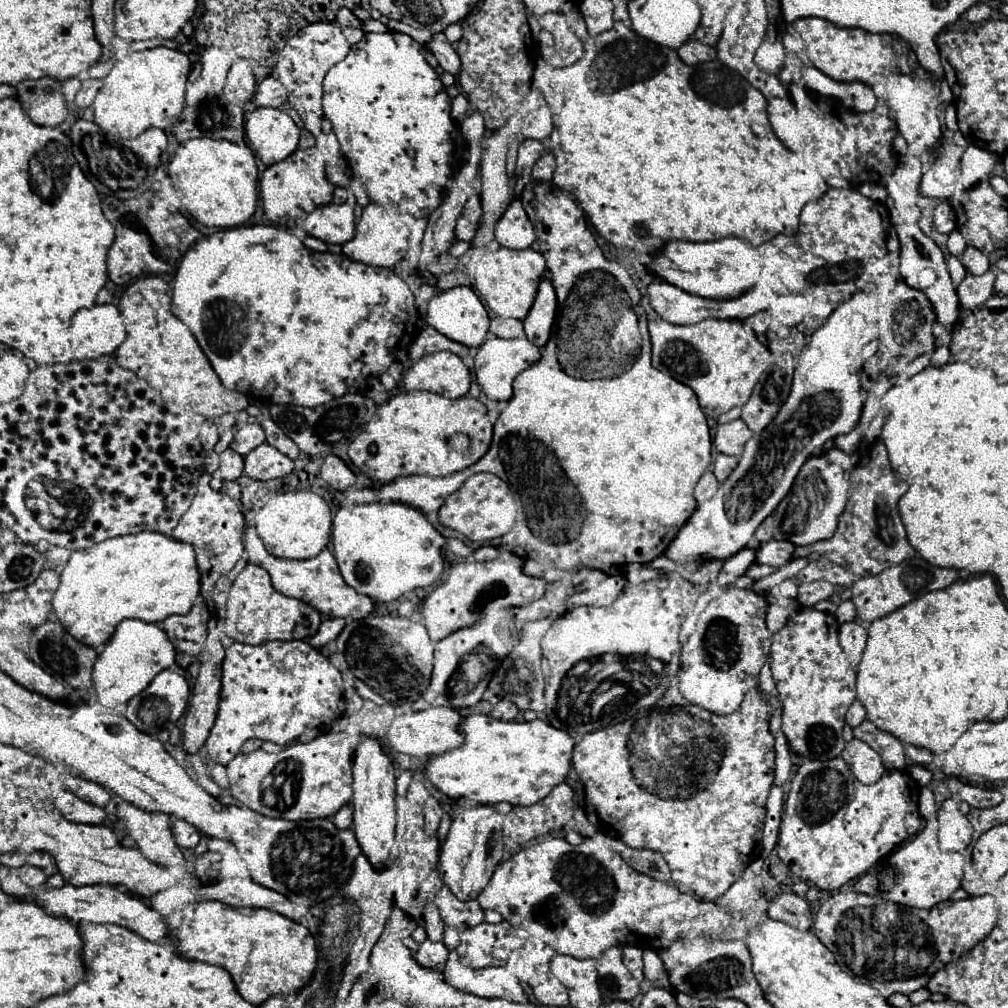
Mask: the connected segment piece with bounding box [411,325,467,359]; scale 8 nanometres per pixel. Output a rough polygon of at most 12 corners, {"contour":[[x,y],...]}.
{"contour":[[431,325],[423,327],[411,345],[411,357],[419,359],[441,349],[457,357],[467,347],[441,335]]}

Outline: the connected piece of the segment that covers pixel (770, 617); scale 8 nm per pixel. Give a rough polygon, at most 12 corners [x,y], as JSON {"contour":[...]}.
{"contour":[[777,603],[767,607],[767,629],[779,631],[789,613]]}

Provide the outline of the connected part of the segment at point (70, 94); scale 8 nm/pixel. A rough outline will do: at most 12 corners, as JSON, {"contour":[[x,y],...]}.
{"contour":[[71,77],[63,81],[61,93],[69,111],[73,113],[75,95],[81,89],[81,79]]}

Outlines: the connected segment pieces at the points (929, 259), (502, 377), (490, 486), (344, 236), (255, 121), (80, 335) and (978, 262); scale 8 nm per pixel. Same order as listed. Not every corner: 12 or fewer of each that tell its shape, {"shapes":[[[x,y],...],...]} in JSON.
{"shapes":[[[901,221],[891,223],[899,239],[899,275],[921,289],[937,319],[953,323],[959,305],[943,251]],[[491,337],[475,355],[477,383],[511,399],[517,373],[539,359],[537,345]],[[471,475],[443,501],[437,519],[473,541],[515,525],[509,487]],[[353,203],[317,207],[303,221],[325,243],[353,239]],[[257,107],[245,135],[265,165],[283,161],[299,127],[283,109]],[[115,305],[81,309],[69,327],[77,359],[113,355],[125,341]],[[967,247],[961,255],[969,273],[981,275],[991,269],[981,249]]]}

